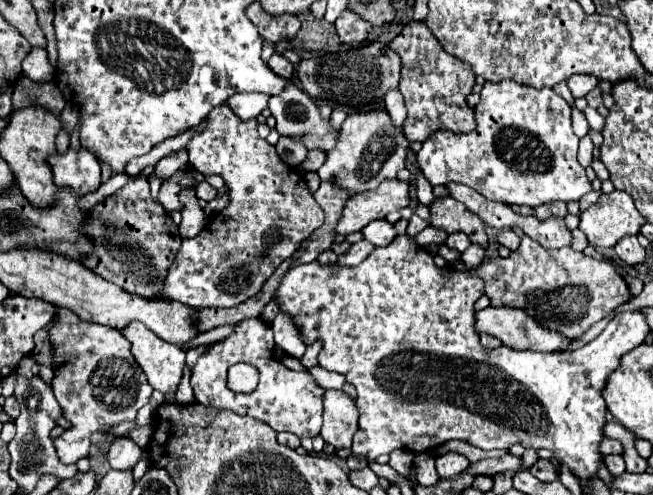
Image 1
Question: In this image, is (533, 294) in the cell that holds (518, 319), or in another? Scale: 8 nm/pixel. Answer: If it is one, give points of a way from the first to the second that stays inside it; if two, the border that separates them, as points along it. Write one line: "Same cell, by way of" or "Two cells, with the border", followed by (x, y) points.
Two cells, with the border (491, 305), (495, 307), (524, 309), (542, 326), (557, 330), (560, 334), (576, 340)

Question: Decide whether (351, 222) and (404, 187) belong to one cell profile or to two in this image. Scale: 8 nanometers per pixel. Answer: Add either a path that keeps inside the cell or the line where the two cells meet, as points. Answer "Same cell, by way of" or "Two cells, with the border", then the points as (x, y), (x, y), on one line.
Same cell, by way of (377, 206)

